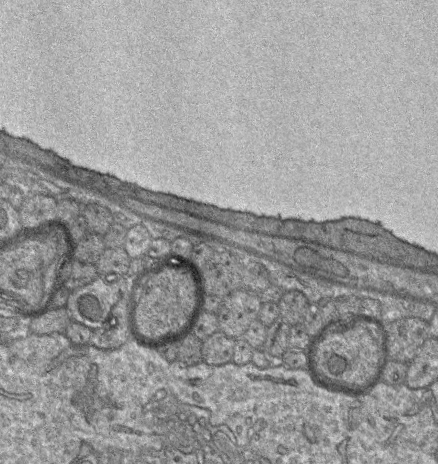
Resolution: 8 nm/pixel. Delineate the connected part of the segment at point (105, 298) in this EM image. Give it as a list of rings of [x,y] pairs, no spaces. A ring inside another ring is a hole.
[[[97,276],[91,283],[71,291],[65,308],[73,322],[94,330],[116,320],[111,319],[111,310],[125,291],[125,276]]]

